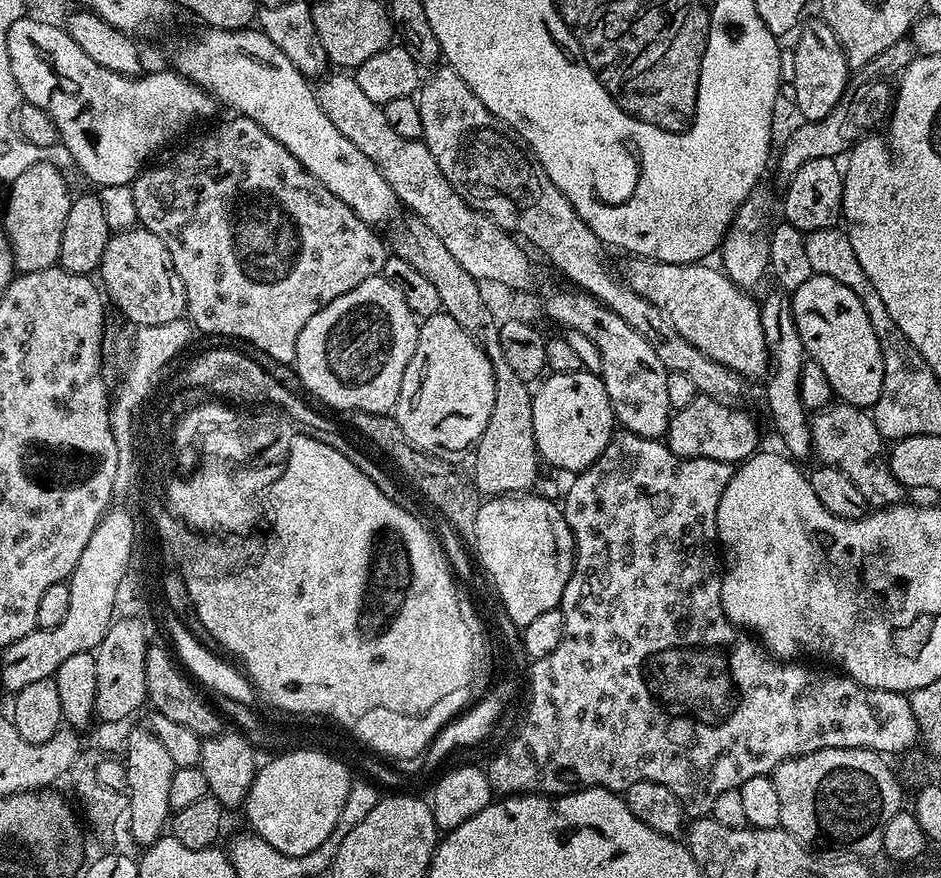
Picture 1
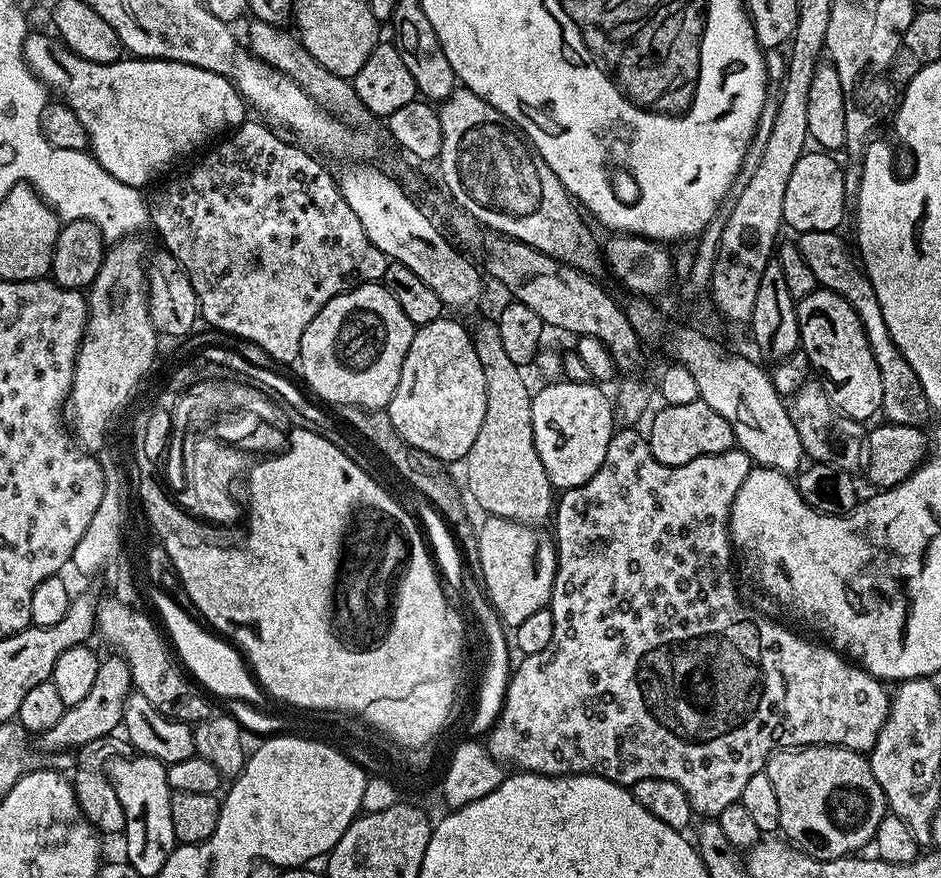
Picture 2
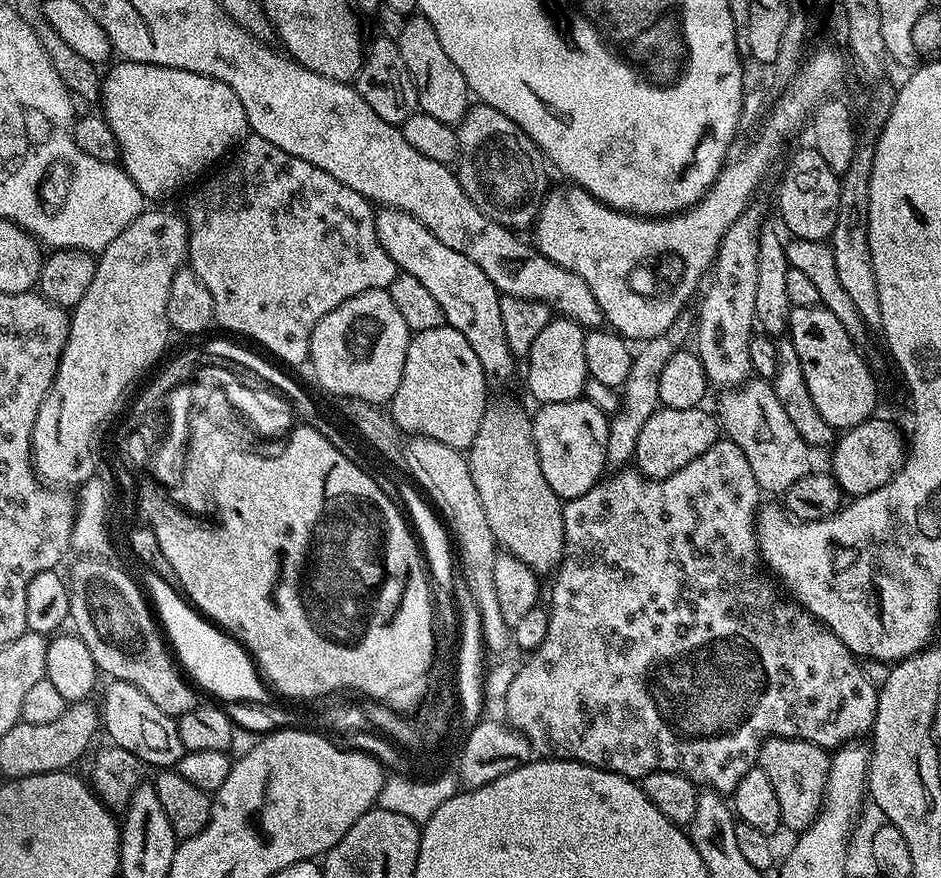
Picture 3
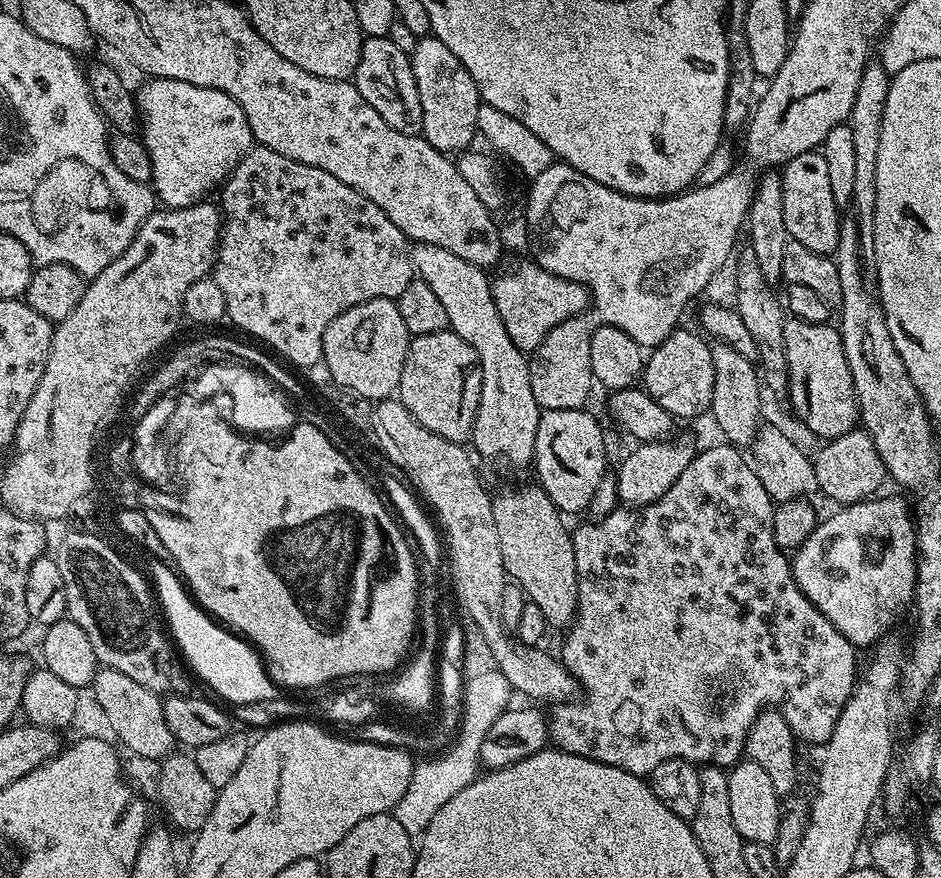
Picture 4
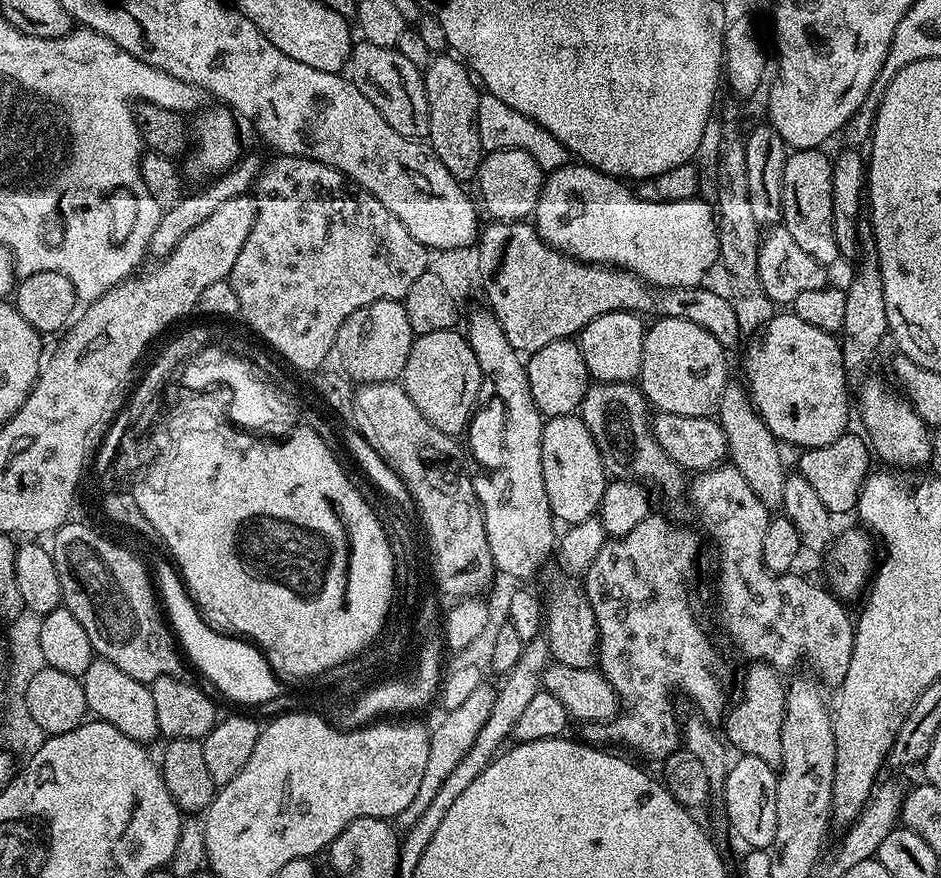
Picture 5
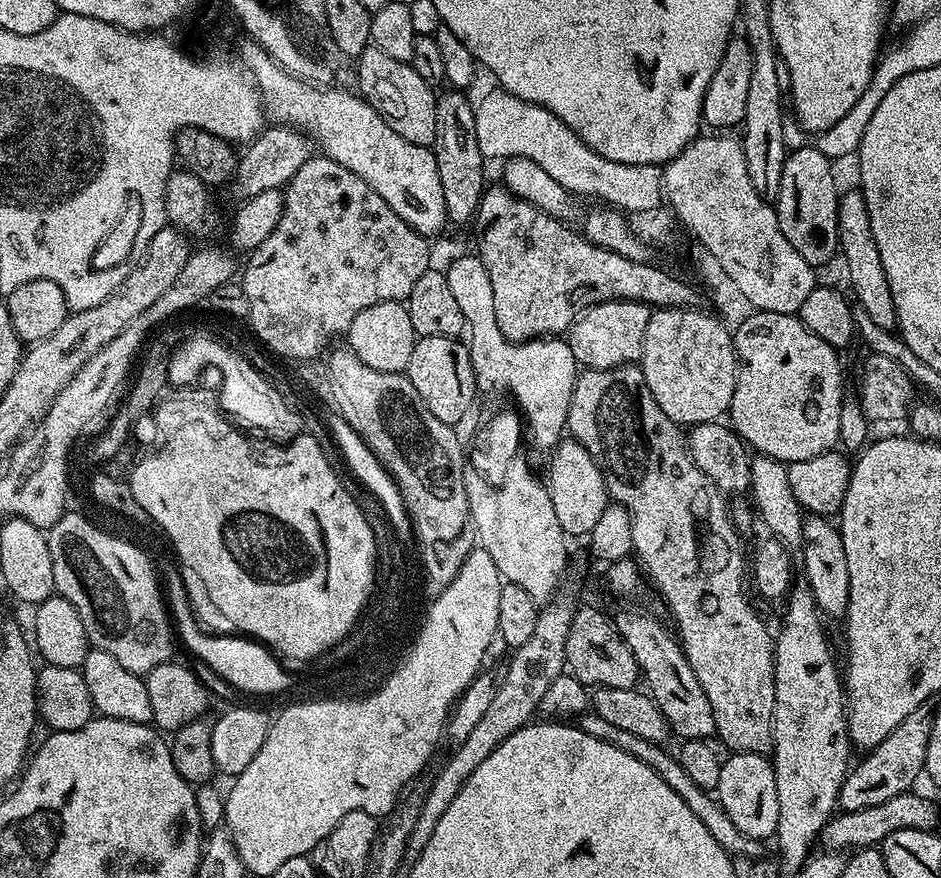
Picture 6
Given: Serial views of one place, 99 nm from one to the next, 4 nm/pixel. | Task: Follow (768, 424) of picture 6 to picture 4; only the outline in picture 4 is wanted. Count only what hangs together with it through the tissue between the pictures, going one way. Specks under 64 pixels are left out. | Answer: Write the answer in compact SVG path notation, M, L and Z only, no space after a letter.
M788 318L784 322L784 338L788 364L786 400L792 403L797 418L824 442L853 431L858 424L860 407L839 331L831 323L815 324Z

